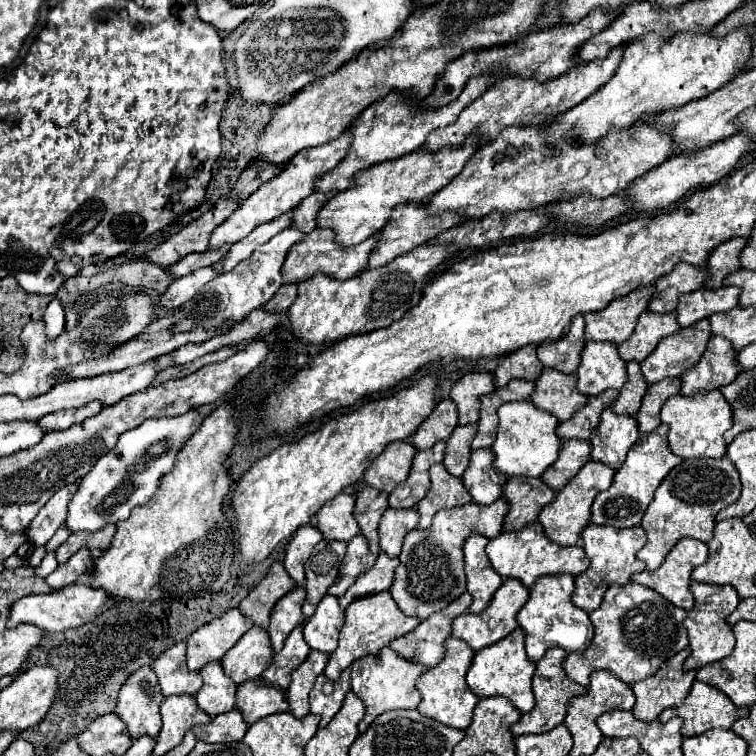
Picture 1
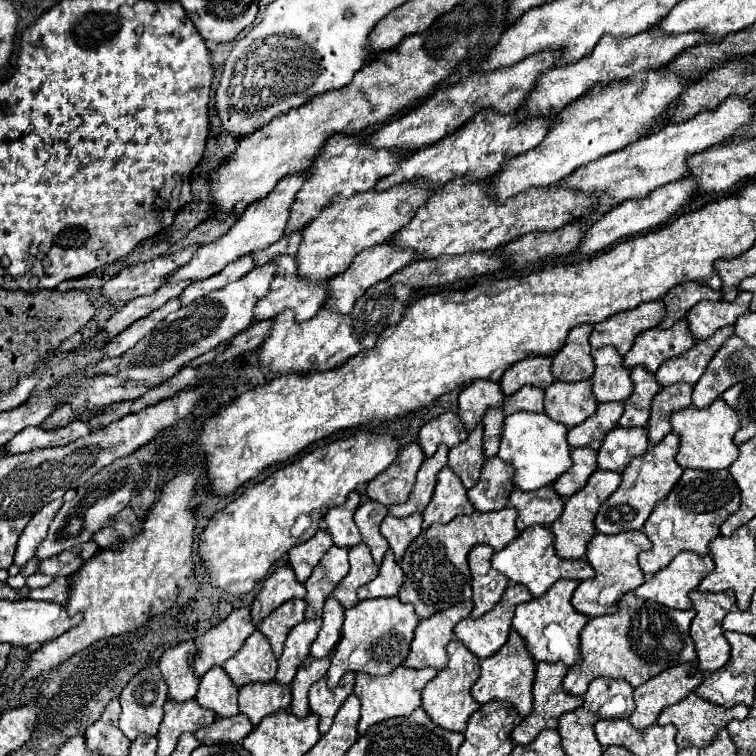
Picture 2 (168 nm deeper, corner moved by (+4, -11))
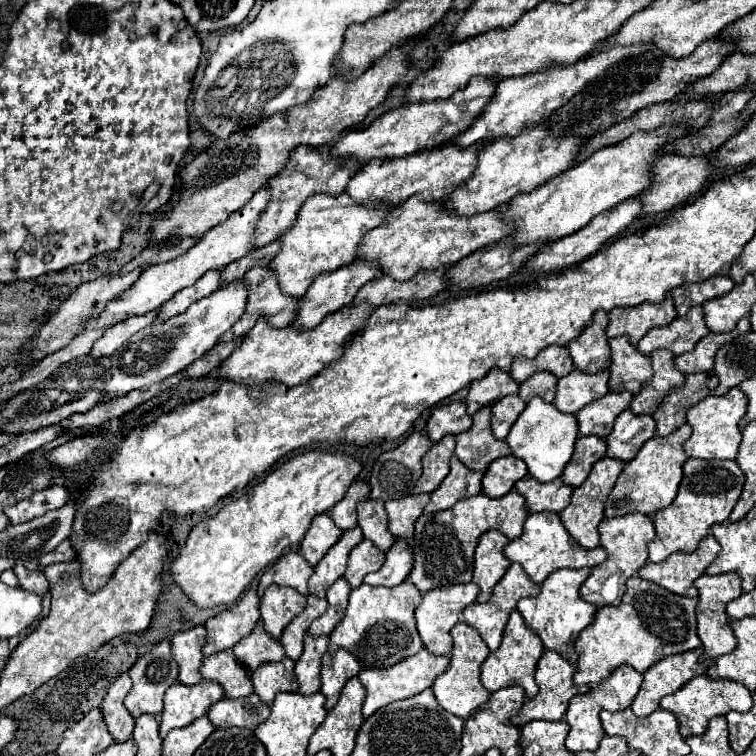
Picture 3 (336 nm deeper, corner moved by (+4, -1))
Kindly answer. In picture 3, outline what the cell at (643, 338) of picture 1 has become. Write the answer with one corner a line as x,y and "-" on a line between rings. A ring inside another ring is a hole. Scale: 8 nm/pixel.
692,306
686,316
676,318
672,324
648,330
644,338
636,344
636,350
642,354
650,354
652,350
664,348
672,354
684,354
690,352
696,342
708,332
710,330
704,324
702,306

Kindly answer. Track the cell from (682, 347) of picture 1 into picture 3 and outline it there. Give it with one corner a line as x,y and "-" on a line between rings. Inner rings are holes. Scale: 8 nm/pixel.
744,316
736,328
732,332
724,332
724,334
716,334
716,332
710,332
706,334
696,346
692,352
686,352
682,356
676,356
674,358
674,366
684,372
684,374
696,374
696,372
710,372
712,364
714,364
714,354
716,350
724,344
724,342
730,342
732,338
736,338
738,334
744,334
750,330
750,320
748,316

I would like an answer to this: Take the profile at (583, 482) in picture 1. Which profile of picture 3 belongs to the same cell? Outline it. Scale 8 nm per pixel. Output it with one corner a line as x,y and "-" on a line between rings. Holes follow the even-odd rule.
602,458
592,466
592,472
588,474
586,482
578,488
572,490
572,500
570,504
560,512
562,524
568,530
568,534
582,544
582,548
596,548
600,544
598,540
598,524
604,520
604,502
610,494
610,490
614,488
614,482
618,478
618,474
622,472
624,462
622,460
614,460
614,458

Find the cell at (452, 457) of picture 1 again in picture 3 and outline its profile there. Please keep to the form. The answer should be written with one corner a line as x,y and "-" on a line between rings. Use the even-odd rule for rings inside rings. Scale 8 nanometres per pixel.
490,406
478,410
472,420
472,428
456,436
456,456
470,470
484,472
490,462
508,456
510,448
504,440
496,440
490,430

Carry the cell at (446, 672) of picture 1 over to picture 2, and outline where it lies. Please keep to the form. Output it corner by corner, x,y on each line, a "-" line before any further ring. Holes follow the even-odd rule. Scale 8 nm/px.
452,640
448,644
448,654
450,654
448,666
434,680
430,680
430,684
426,684
422,692
422,708
426,710
428,716
432,716
432,720
438,726
452,732
464,732
470,714
480,708
480,704
470,694
470,688
480,676
480,660
474,654
470,654
460,640

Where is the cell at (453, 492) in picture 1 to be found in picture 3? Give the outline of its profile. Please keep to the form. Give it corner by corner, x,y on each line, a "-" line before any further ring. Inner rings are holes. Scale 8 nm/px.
456,456
450,460
450,472
448,476
442,480
442,484
430,494
430,502
424,510
424,514
432,514
432,512
440,512
446,508
452,508
458,500
476,496
482,486
482,472
474,472
468,470

